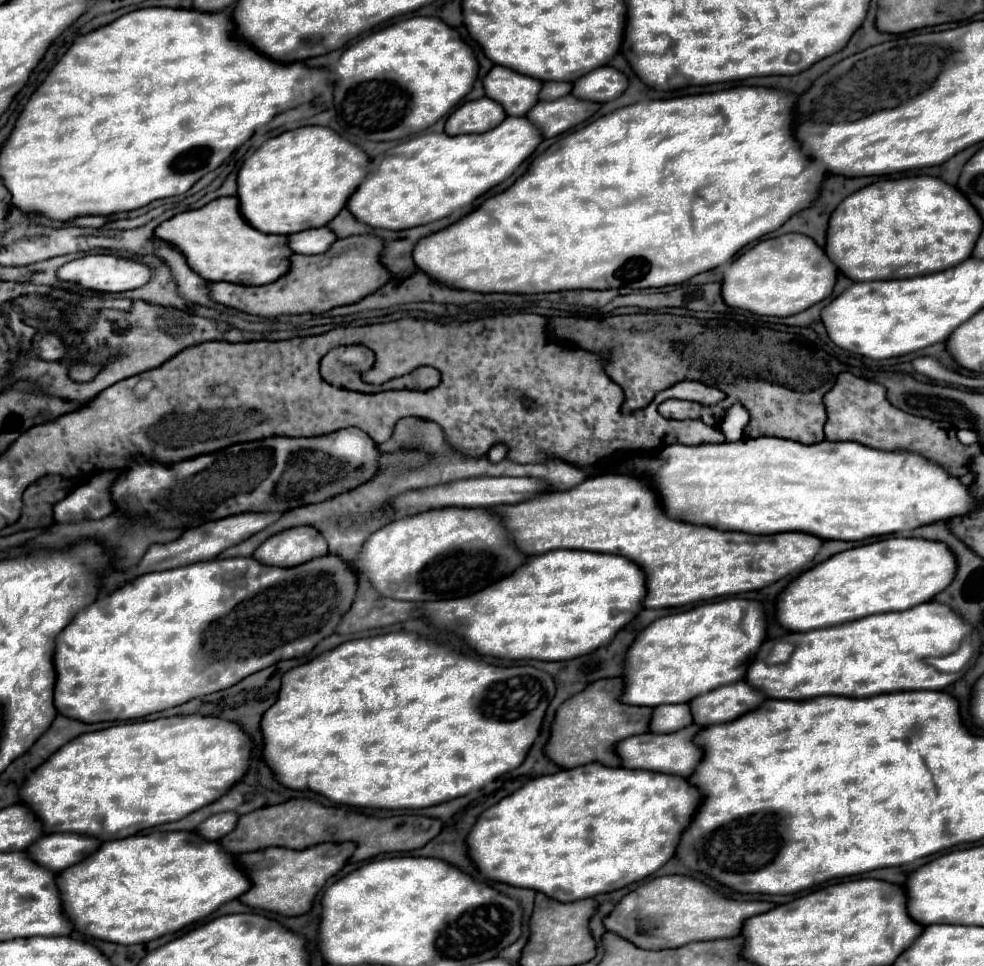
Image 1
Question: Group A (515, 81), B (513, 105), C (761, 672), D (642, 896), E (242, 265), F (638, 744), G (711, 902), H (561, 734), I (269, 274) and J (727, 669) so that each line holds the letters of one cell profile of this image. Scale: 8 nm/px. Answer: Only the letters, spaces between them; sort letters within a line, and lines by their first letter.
A B
C
D G
E I
F
H
J

